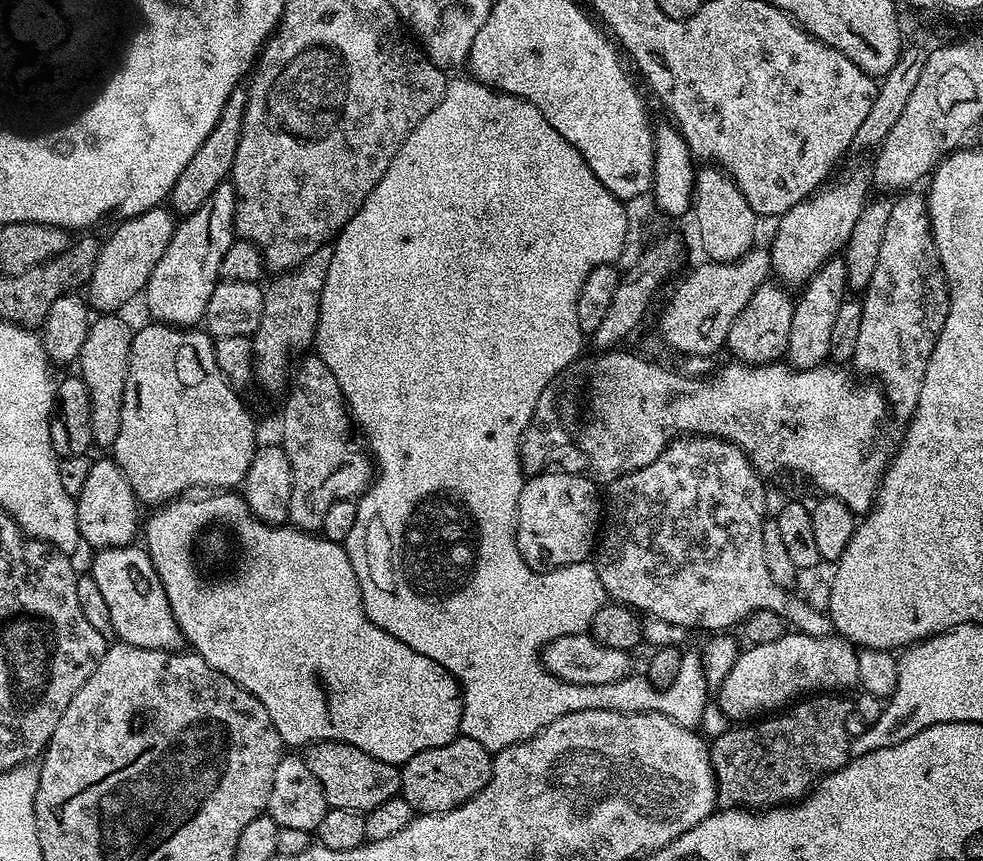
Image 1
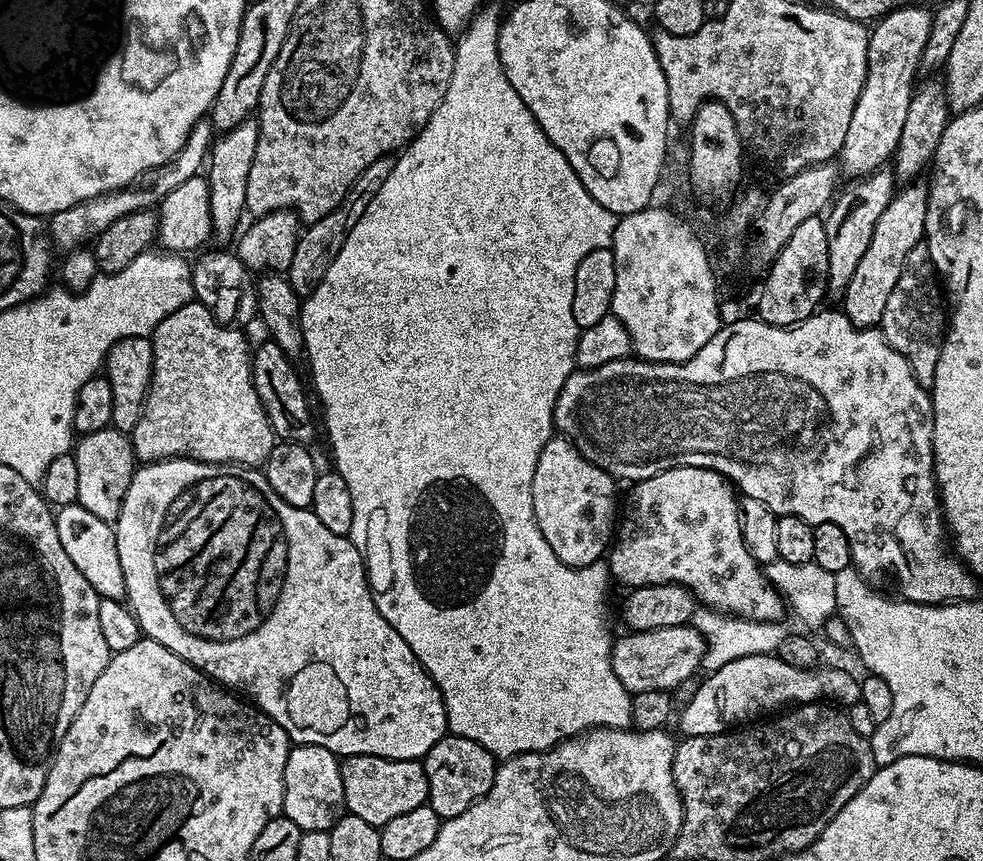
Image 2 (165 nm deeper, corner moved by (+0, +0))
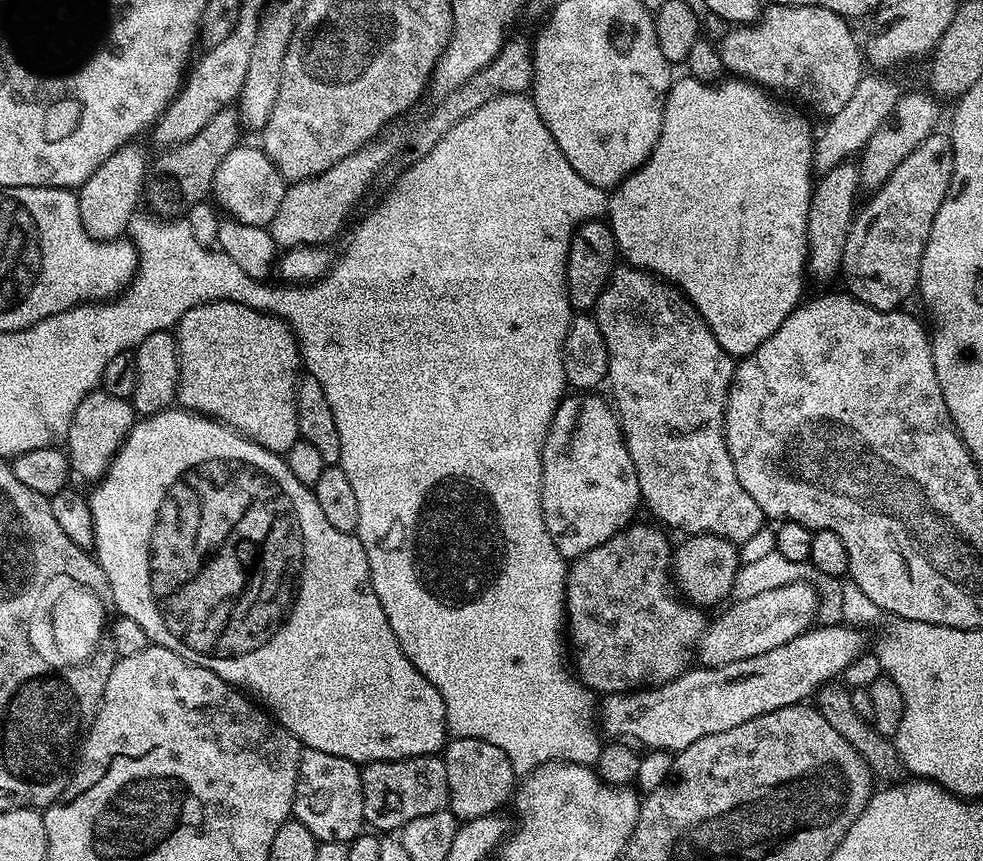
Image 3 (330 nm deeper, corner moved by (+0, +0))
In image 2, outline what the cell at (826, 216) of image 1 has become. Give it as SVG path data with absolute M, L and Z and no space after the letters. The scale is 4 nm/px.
M916 2L909 3L906 8L896 8L887 12L875 21L868 37L868 65L866 66L866 82L862 86L862 94L858 94L858 102L854 106L854 118L850 118L850 127L846 129L846 142L838 157L838 168L848 178L868 176L871 172L883 169L884 164L893 159L898 146L898 138L902 138L902 125L906 122L906 110L910 110L916 70L921 67L923 52L927 39L930 38L931 11L919 8Z

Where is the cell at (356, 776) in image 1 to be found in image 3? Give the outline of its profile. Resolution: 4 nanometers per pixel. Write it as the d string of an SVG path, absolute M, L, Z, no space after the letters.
M439 755L411 756L408 760L375 760L361 771L360 777L365 825L373 824L381 828L376 829L381 833L395 833L406 822L422 818L422 814L443 812L448 808L446 766Z

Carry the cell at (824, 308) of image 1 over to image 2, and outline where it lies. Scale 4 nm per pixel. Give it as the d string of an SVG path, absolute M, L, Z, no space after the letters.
M888 170L871 172L868 176L853 179L849 184L852 185L835 197L824 220L828 247L828 292L836 295L836 298L843 297L846 286L850 286L850 278L858 267L858 261L862 254L866 254L870 238L874 238L874 226L878 226L882 210L886 210L894 195L894 176Z

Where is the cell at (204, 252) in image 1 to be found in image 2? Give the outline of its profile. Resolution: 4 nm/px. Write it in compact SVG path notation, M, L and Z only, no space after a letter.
M249 118L230 131L217 135L210 149L206 161L206 179L210 190L212 231L216 240L231 241L241 227L240 215L245 215L246 212L246 178L250 178L250 166L254 163L254 150L258 150L259 133L259 123Z

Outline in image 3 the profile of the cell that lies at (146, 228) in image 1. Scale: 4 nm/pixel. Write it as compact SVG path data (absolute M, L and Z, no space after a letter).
M237 146L222 158L222 166L214 170L211 195L216 196L215 203L225 208L231 219L263 228L271 225L278 206L282 206L286 182L274 166L274 162L264 152L263 147L244 148Z

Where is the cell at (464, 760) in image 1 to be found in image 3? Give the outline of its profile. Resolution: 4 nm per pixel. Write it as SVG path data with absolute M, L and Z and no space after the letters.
M457 736L445 743L442 759L446 766L448 808L456 815L457 821L499 813L503 804L513 799L518 773L512 769L510 758L506 758L498 746L490 746L490 742L482 742L478 738Z

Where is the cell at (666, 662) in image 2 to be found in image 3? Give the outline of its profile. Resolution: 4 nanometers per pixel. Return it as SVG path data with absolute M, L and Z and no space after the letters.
M798 580L768 593L729 603L729 608L713 624L711 621L701 634L694 649L699 663L709 668L720 668L730 662L742 662L742 658L754 658L766 654L766 650L786 646L786 642L807 632L818 616L818 595L808 584Z

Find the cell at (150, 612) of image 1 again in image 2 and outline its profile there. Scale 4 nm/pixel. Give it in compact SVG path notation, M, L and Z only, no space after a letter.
M68 504L57 509L55 526L62 550L69 555L74 566L90 582L103 599L123 601L125 599L125 574L119 561L115 527L102 518L95 517L81 504Z

